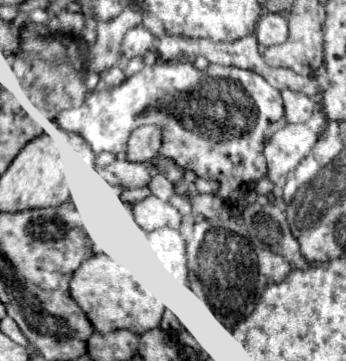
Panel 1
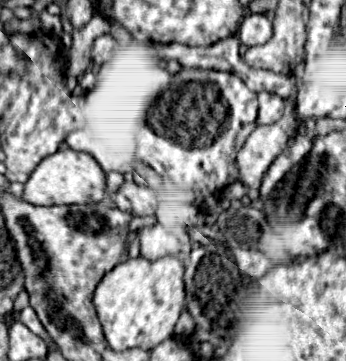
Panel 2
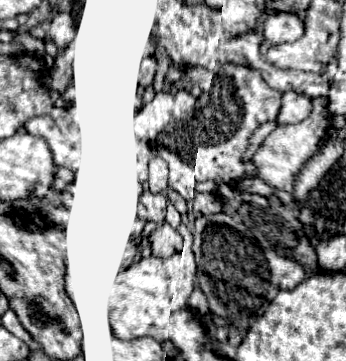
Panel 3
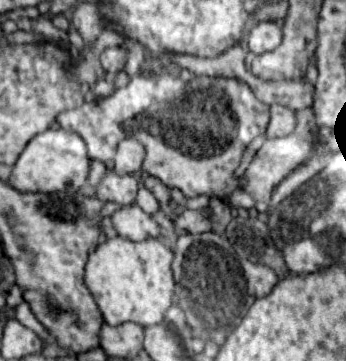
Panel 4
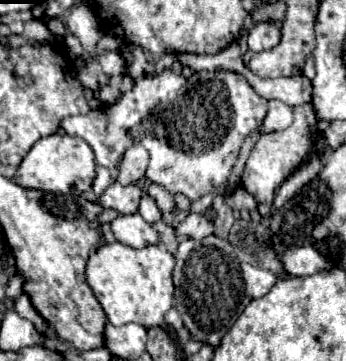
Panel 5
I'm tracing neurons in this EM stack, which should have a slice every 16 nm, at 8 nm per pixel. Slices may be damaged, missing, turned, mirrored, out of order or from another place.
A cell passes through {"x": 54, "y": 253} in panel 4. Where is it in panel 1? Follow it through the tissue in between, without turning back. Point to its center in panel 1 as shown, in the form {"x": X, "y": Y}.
{"x": 27, "y": 257}

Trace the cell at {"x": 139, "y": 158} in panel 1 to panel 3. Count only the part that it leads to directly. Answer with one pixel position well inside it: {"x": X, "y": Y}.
{"x": 158, "y": 178}

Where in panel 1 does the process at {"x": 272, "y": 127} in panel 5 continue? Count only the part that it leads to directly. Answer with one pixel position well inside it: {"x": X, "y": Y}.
{"x": 298, "y": 108}

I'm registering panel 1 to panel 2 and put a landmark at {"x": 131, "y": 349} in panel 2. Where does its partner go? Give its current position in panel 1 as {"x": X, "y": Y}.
{"x": 120, "y": 329}

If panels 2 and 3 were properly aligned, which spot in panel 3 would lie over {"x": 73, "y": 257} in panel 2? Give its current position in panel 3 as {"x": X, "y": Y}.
{"x": 32, "y": 257}

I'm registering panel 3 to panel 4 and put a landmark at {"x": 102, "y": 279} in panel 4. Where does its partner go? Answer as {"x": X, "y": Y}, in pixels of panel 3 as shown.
{"x": 122, "y": 295}

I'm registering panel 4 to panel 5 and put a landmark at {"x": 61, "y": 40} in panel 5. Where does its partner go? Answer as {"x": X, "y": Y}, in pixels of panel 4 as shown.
{"x": 65, "y": 36}

